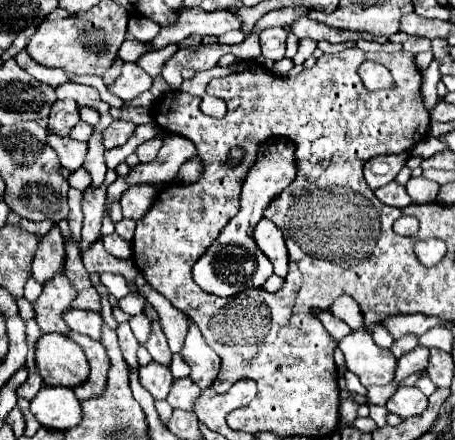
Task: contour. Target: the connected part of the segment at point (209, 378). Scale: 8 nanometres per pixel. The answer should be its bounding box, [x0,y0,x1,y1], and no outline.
[181,320,221,388]

